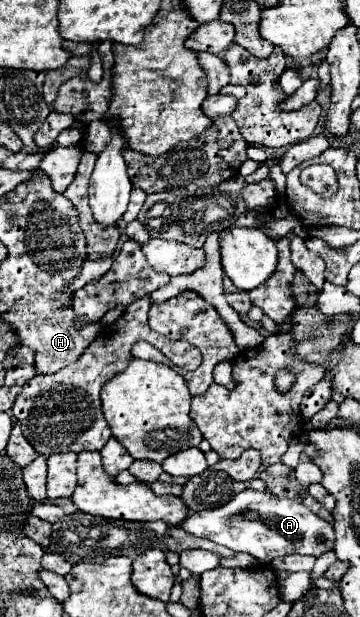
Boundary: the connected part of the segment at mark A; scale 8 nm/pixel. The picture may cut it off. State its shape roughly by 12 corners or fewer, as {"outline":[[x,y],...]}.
{"outline":[[250,488],[180,528],[266,564],[334,550],[304,504]]}

